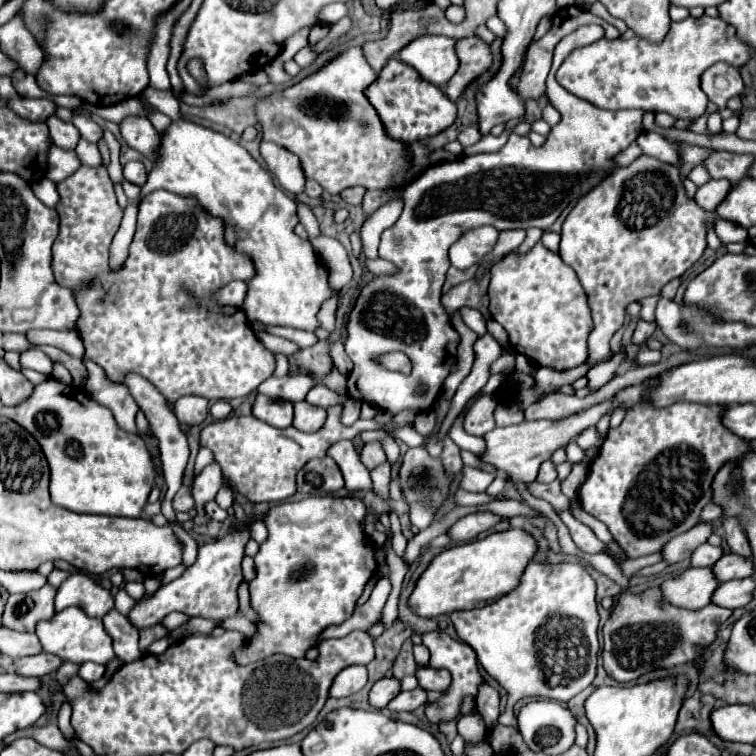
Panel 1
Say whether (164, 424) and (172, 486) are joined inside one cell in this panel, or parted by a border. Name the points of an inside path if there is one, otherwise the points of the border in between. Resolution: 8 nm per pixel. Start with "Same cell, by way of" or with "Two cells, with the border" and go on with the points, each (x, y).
Same cell, by way of (168, 455)

